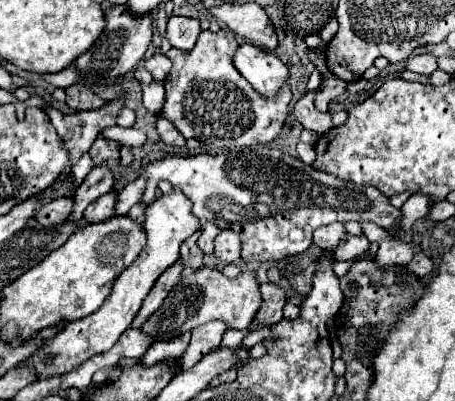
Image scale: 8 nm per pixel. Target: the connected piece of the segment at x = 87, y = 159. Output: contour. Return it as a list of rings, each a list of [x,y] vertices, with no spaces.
[[[85,154],[83,158],[81,158],[81,162],[79,164],[75,164],[75,168],[73,168],[73,172],[71,172],[71,176],[73,176],[73,186],[75,188],[79,188],[81,186],[81,182],[85,180],[85,176],[91,172],[91,156],[89,154]]]

